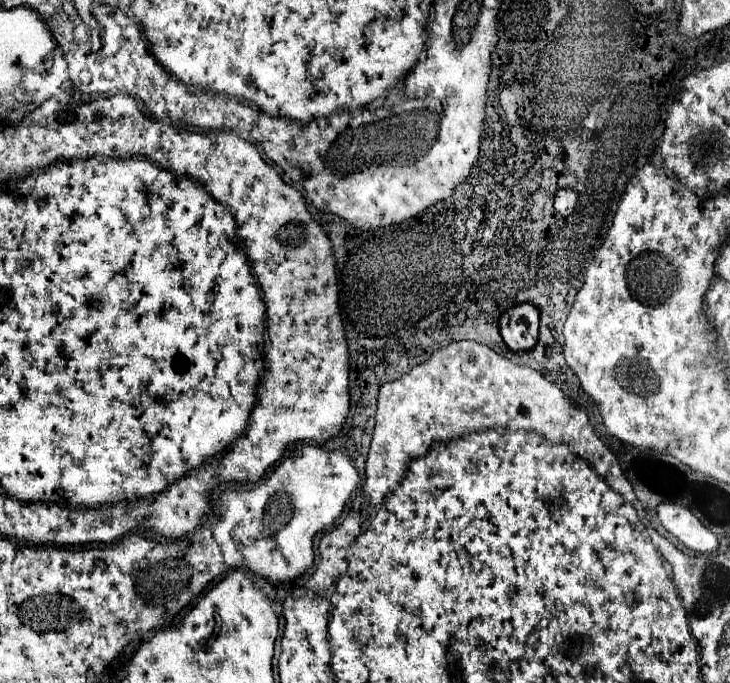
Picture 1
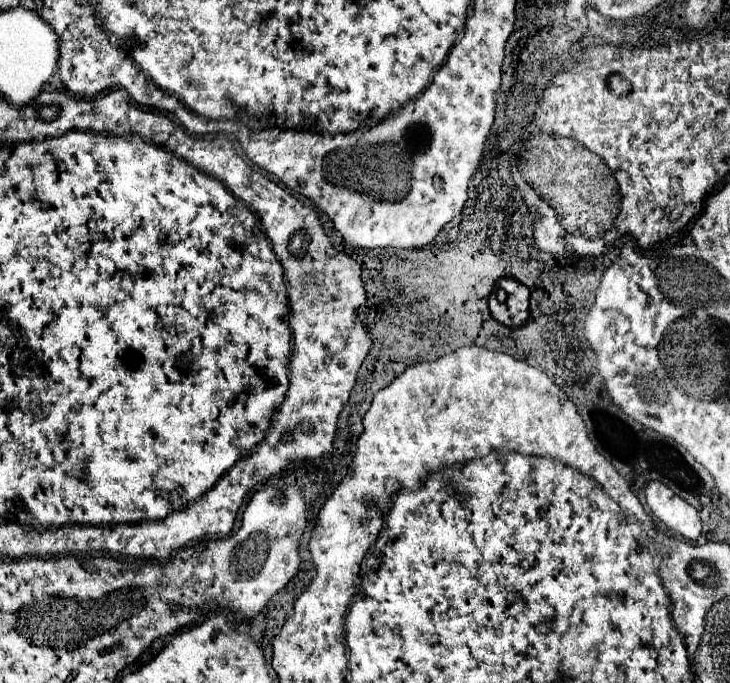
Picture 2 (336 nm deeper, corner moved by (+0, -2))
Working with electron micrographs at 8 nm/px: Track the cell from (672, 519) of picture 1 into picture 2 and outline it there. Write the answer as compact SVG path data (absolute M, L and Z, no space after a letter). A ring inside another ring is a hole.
M649 482L645 486L645 498L651 508L651 512L665 522L675 534L697 540L701 534L701 518L699 512L687 504L683 498L679 498L671 488L667 488L661 482Z

